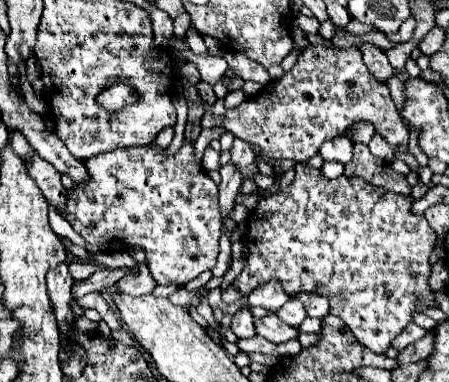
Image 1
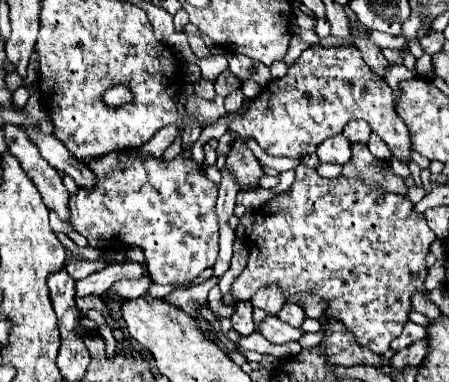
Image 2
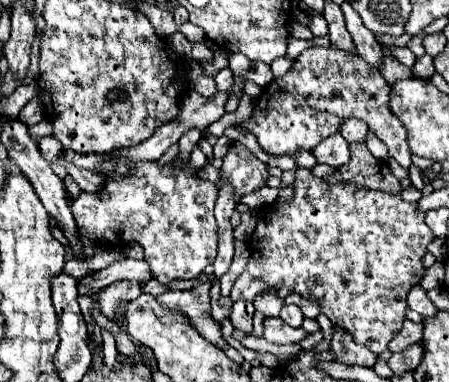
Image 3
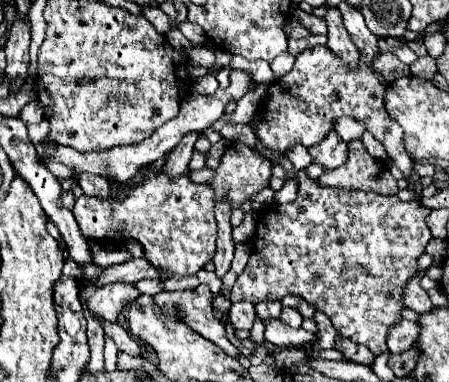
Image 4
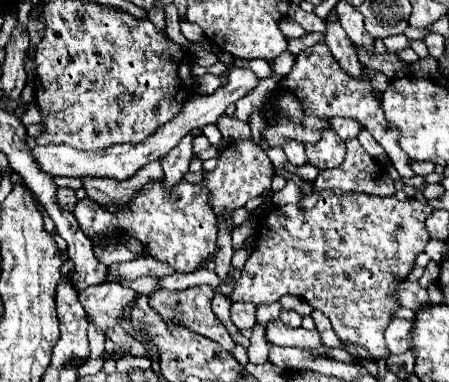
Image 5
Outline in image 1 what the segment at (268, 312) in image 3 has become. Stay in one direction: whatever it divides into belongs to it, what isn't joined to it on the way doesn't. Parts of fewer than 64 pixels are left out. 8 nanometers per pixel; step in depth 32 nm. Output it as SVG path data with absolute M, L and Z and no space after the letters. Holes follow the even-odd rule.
M272 280L260 288L256 288L250 296L248 296L248 304L250 306L262 306L270 312L278 312L280 306L284 306L290 298L286 296L286 292L282 290L280 282Z

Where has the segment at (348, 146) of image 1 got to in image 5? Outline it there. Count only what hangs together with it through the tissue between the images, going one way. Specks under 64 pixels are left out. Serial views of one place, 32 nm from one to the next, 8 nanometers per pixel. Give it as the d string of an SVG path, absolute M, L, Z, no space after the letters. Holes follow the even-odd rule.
M324 130L316 144L304 144L308 164L316 166L318 170L336 168L344 160L344 140L332 130Z

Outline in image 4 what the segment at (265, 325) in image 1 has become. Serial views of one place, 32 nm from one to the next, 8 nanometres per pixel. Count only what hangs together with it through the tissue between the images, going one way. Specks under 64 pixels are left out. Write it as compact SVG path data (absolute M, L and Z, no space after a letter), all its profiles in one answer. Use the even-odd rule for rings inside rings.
M266 320L266 340L272 342L274 346L280 348L304 348L304 346L314 346L318 342L314 332L306 332L304 328L290 328L282 320Z

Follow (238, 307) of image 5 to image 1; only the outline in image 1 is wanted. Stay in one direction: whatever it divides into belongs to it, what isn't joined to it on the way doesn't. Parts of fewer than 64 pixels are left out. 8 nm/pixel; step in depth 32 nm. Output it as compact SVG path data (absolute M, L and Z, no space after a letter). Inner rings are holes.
M242 308L232 318L232 330L238 338L250 338L254 336L254 320L250 308Z

